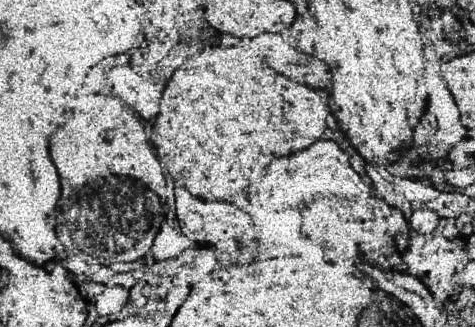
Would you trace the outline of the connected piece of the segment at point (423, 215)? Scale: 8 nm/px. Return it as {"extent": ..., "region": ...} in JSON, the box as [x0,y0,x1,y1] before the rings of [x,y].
{"extent":[409,209,437,235],"region":[[[419,209],[419,211],[413,211],[411,217],[409,217],[409,227],[421,235],[427,235],[431,233],[435,227],[437,227],[437,213],[435,211],[429,211],[429,209]]]}

